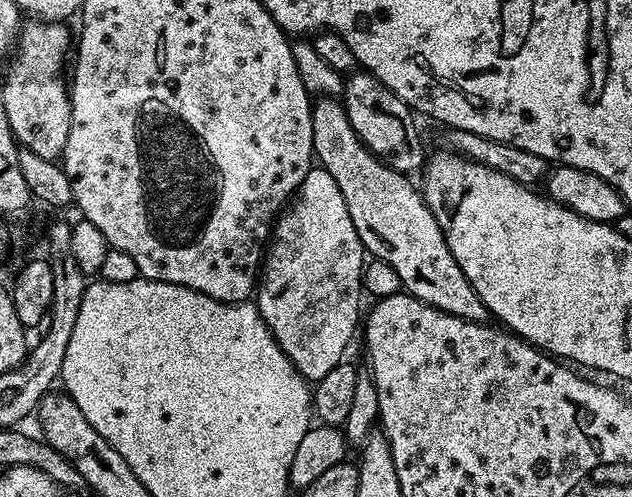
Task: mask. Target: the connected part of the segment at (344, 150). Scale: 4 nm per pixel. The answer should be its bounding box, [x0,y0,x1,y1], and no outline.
[312,98,488,322]

